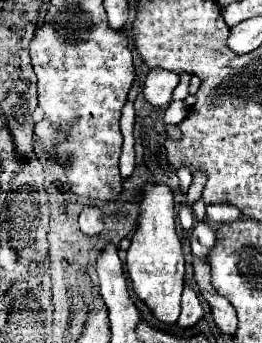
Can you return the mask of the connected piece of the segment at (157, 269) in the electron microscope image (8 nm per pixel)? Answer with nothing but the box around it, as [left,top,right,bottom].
[126,184,184,324]

